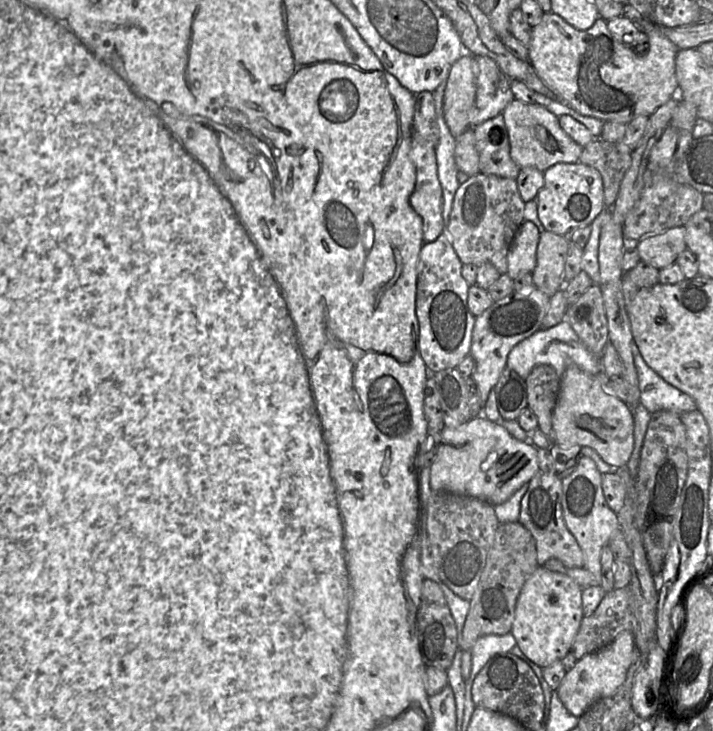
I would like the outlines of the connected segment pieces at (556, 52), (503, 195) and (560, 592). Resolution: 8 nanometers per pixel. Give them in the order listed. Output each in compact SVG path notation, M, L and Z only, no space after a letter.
M544 13L541 22L532 27L528 61L557 95L557 101L582 115L628 125L638 116L650 116L671 98L679 99L675 73L678 47L661 32L662 26L648 19L634 23L649 39L649 51L642 56L621 44L601 17L589 29L577 30L557 14Z
M478 173L462 183L453 199L447 232L462 264L492 264L497 271L507 274L507 255L514 237L524 220L525 202L522 200L515 179Z
M538 566L524 583L516 603L511 633L517 646L541 668L561 661L571 651L583 619L582 590L569 576Z

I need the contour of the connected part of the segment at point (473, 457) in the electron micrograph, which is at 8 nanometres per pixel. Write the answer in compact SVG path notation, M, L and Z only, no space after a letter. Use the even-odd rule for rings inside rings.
M472 417L457 427L445 427L440 433L437 455L430 466L430 488L477 498L499 505L506 502L538 470L537 448L514 438L503 426L485 417Z

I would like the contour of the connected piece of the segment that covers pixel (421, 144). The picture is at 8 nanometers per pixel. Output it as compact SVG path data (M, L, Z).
M413 132L410 158L416 169L410 204L422 219L424 242L435 241L444 231L443 194L437 174L435 148Z

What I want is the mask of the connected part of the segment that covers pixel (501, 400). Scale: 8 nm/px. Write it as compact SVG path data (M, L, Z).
M505 367L494 389L501 419L517 420L528 406L525 379L512 369Z

